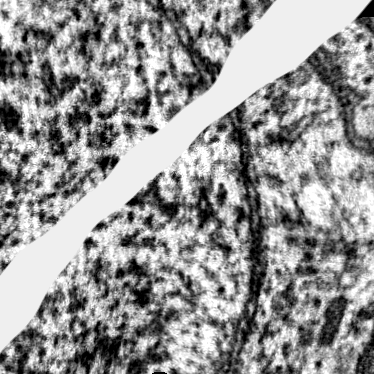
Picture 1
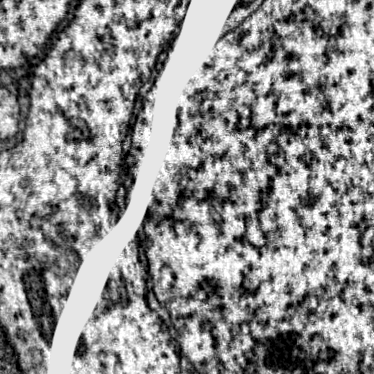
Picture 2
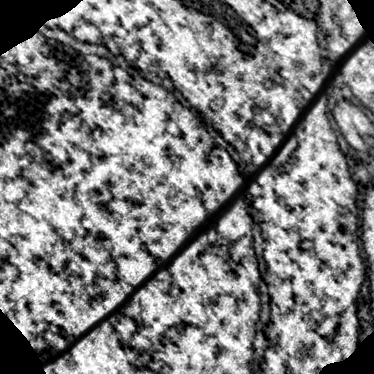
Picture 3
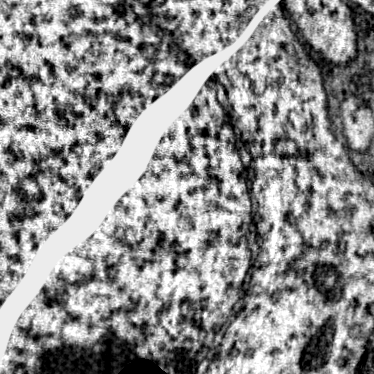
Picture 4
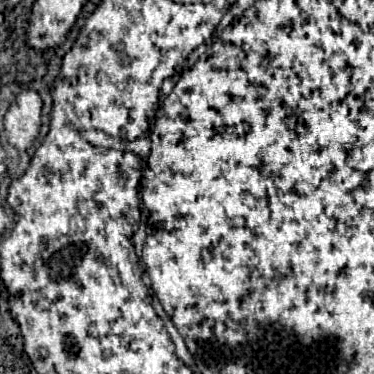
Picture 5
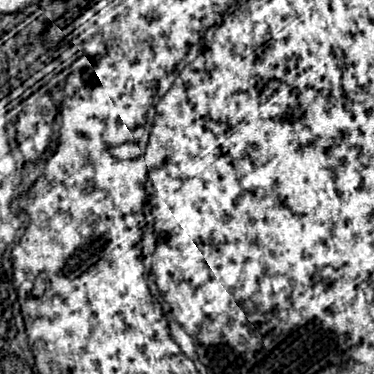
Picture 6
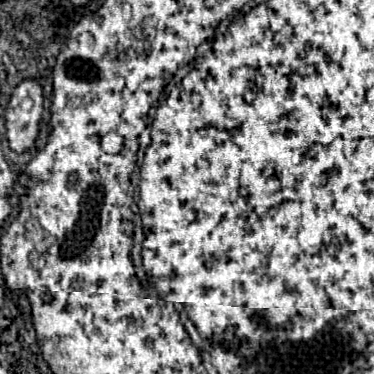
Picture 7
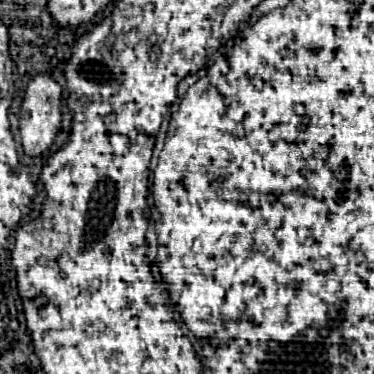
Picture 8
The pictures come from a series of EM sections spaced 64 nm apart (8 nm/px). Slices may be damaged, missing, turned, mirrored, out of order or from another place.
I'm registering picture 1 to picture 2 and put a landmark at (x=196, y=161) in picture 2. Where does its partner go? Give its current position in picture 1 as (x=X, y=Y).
(x=192, y=165)

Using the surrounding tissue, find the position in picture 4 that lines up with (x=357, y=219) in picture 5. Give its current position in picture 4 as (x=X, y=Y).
(x=9, y=213)

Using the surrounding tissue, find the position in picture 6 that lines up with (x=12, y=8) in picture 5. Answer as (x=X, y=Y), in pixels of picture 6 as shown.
(x=18, y=15)

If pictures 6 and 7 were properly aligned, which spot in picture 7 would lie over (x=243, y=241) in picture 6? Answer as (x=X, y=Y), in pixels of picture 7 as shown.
(x=239, y=247)

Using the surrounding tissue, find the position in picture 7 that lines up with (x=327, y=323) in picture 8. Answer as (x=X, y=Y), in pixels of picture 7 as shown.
(x=337, y=324)

